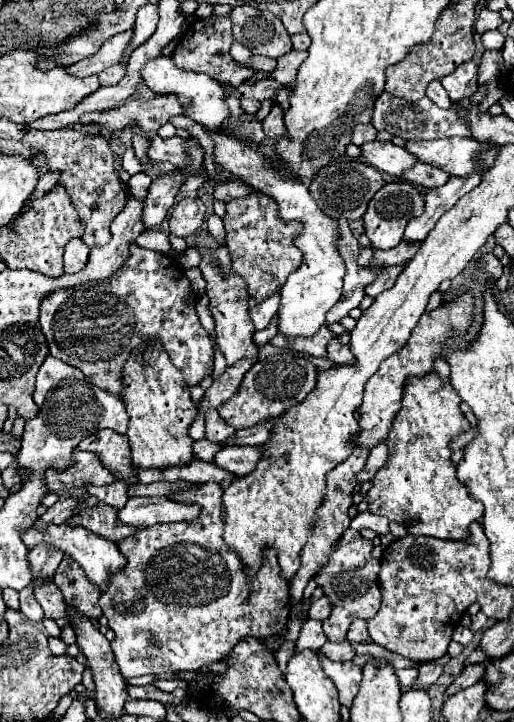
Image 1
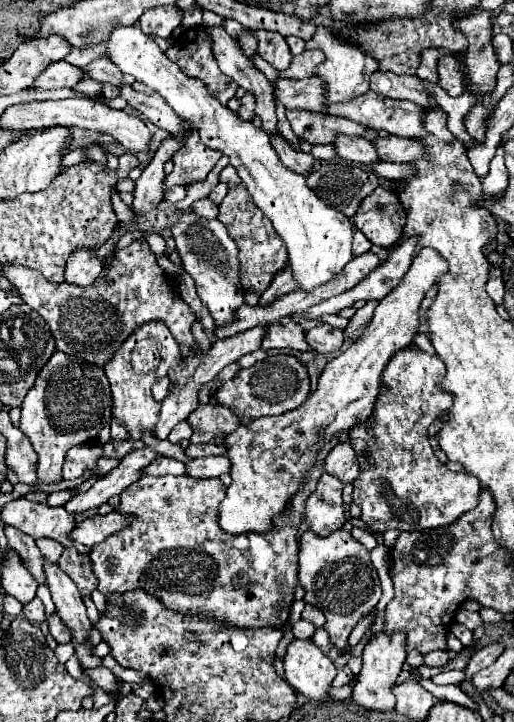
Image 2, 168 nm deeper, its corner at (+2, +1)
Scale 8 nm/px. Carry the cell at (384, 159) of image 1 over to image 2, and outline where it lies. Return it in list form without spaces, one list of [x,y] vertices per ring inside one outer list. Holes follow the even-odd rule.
[[[339,133],[335,137],[333,145],[335,145],[335,151],[337,151],[337,155],[341,159],[355,161],[355,163],[363,163],[363,165],[369,165],[373,161],[379,161],[377,159],[377,153],[373,153],[371,141],[367,141],[363,137],[351,137],[351,135]]]

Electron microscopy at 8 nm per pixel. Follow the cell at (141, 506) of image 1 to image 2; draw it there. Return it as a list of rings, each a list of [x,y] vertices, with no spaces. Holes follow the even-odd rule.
[[[117,511],[109,513],[109,515],[91,515],[85,521],[81,521],[73,531],[71,531],[71,539],[85,545],[85,547],[93,547],[95,543],[101,543],[105,537],[109,537],[115,531],[121,531],[127,523],[131,521],[129,515],[121,515]]]

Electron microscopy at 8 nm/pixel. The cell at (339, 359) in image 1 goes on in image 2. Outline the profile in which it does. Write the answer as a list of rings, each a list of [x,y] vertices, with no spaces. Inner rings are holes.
[[[317,325],[305,331],[305,341],[317,353],[331,353],[343,347],[343,331],[331,325]]]

